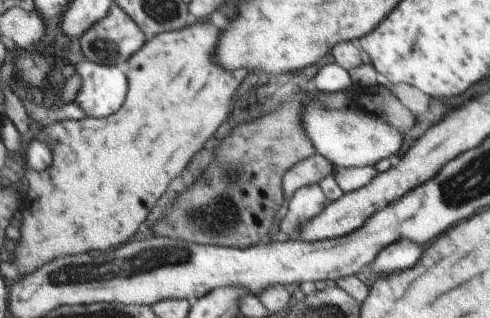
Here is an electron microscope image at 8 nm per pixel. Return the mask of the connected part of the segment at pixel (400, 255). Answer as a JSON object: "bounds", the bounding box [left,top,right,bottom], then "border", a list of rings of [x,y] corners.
{"bounds":[372,239,424,273],"border":[[[400,239],[398,243],[386,247],[382,255],[372,263],[372,271],[376,273],[394,273],[394,271],[404,271],[408,267],[414,267],[418,259],[422,257],[424,247],[416,245],[410,239]]]}

